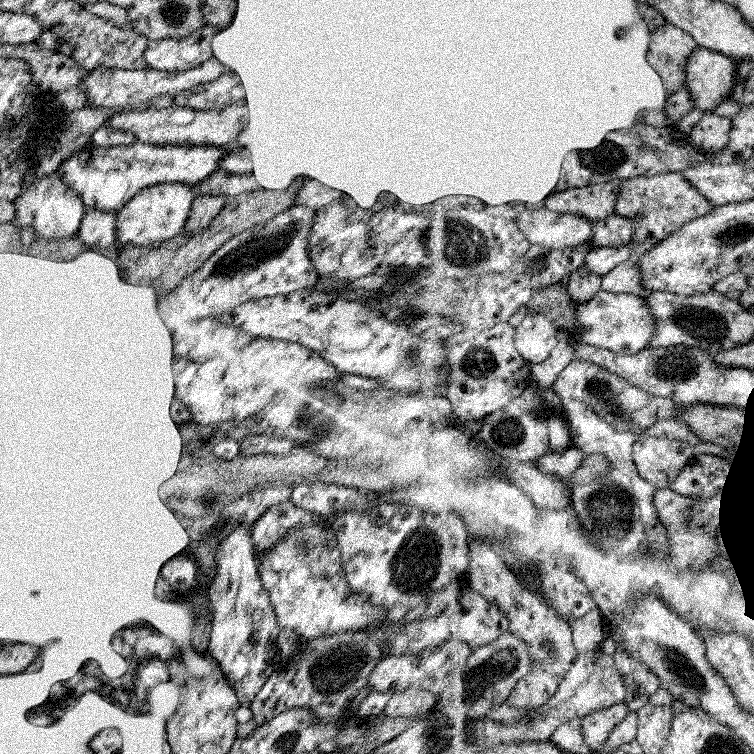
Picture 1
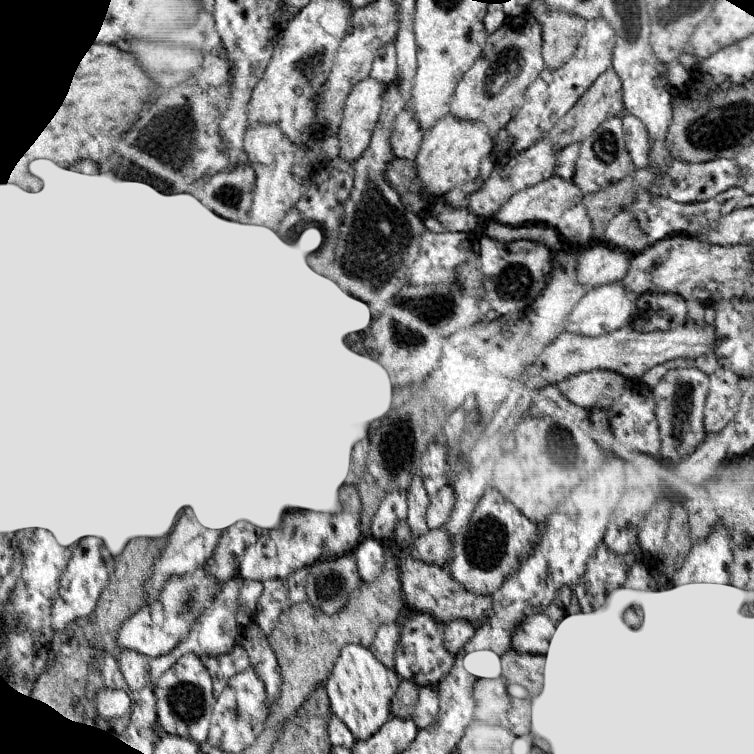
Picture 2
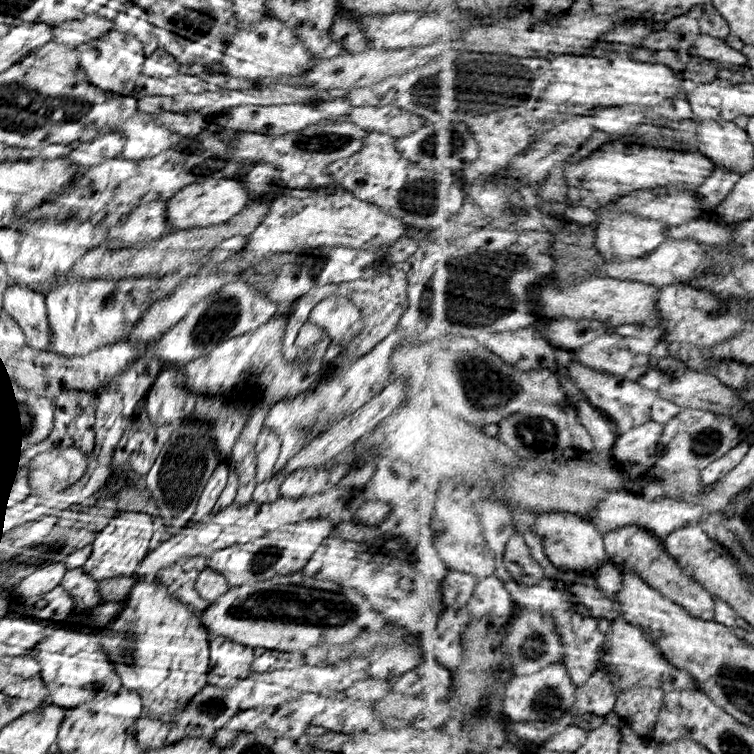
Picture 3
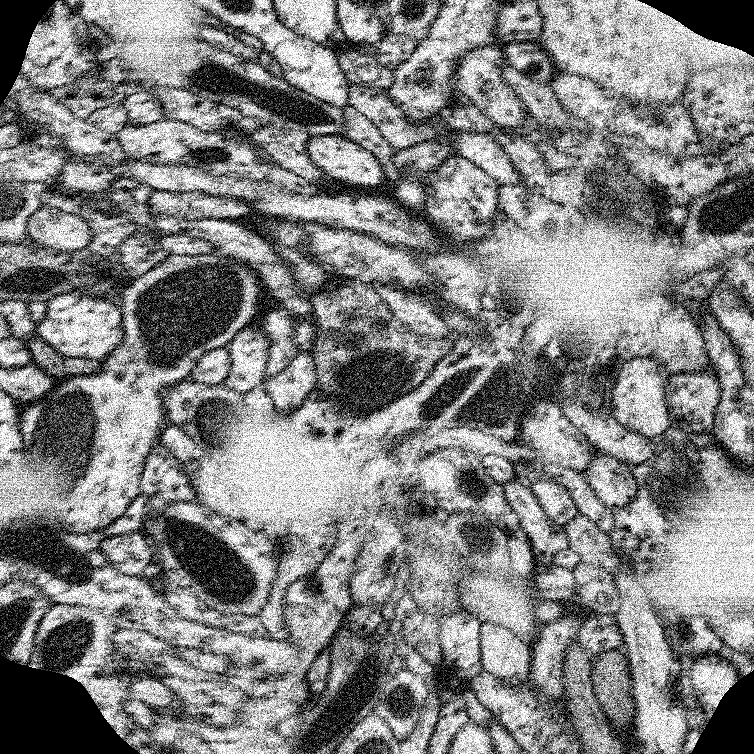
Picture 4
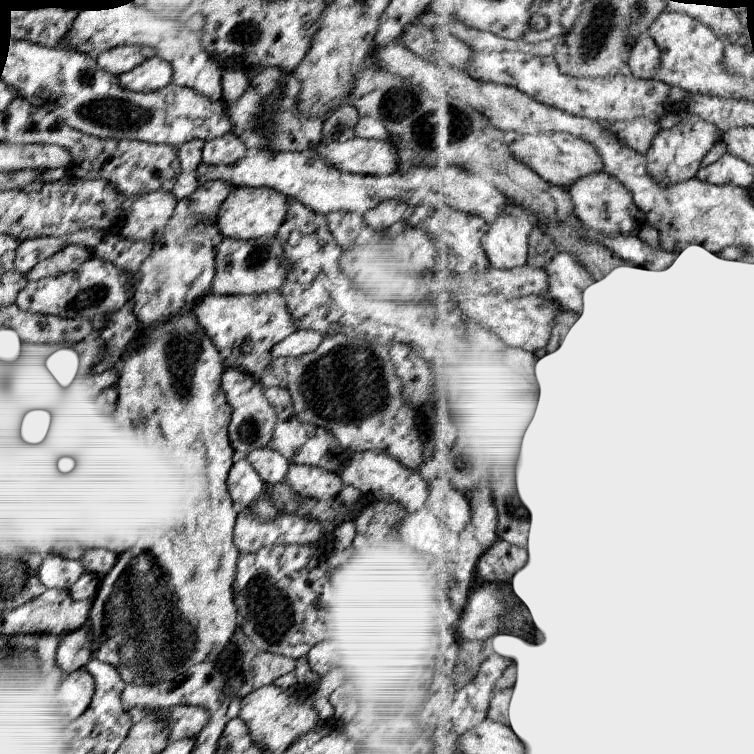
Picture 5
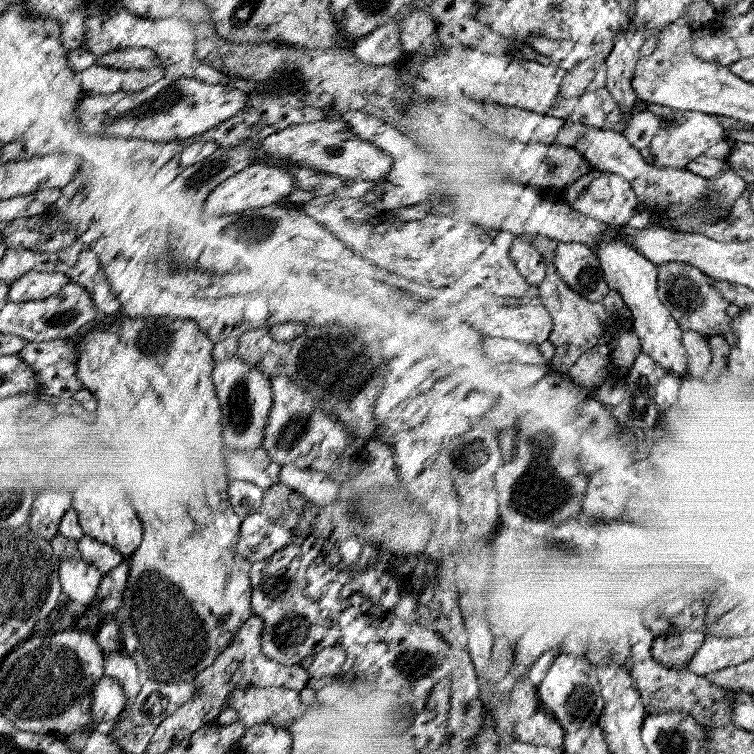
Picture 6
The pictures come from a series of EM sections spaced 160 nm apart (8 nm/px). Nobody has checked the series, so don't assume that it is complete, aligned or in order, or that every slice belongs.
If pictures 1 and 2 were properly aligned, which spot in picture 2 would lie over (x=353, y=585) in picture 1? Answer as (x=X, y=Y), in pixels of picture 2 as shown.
(x=542, y=510)

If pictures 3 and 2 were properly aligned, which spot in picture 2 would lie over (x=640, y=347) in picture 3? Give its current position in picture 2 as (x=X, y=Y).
(x=488, y=165)

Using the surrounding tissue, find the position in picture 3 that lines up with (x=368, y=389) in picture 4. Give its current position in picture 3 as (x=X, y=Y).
(x=356, y=368)

